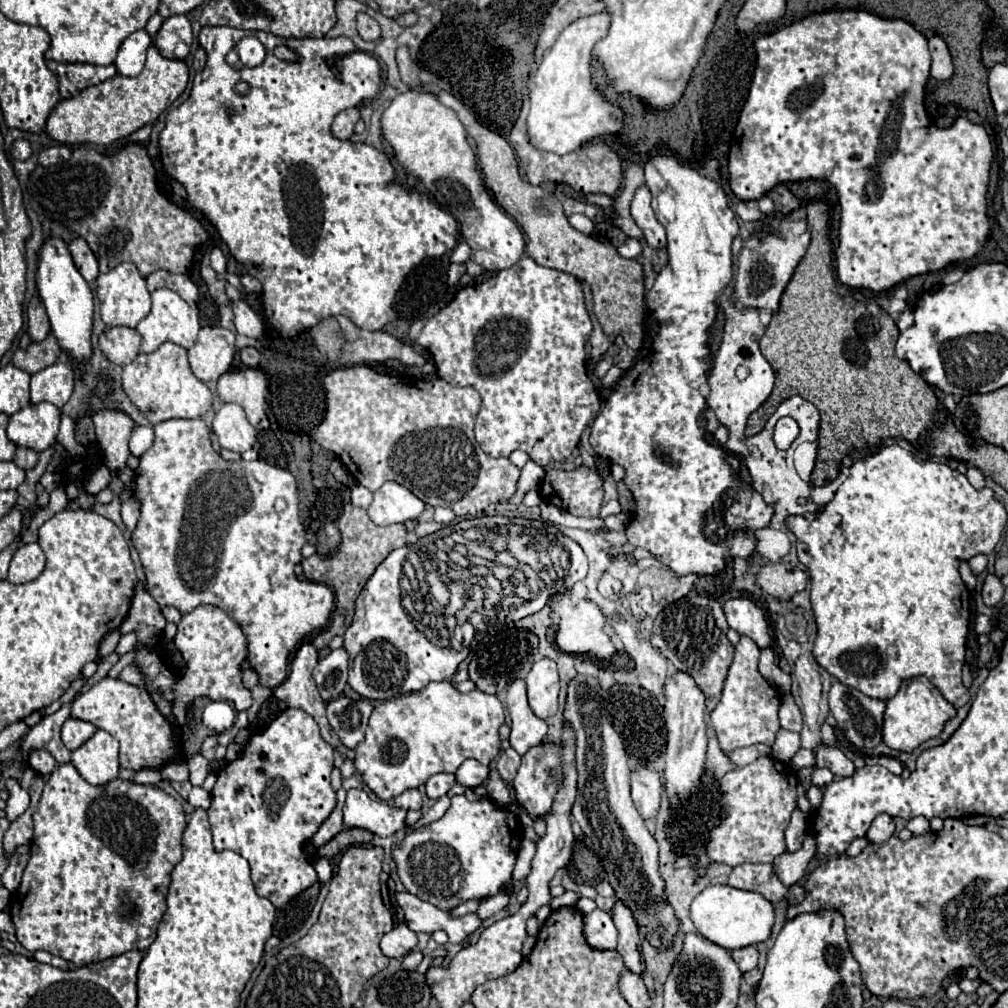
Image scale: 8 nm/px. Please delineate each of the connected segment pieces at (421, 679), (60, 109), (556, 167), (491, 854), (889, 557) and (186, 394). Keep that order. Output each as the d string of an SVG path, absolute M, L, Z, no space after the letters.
M410 546L394 550L370 576L364 590L356 600L352 624L344 634L344 648L350 657L348 684L362 698L386 700L422 690L430 682L448 680L458 664L468 656L470 646L432 646L424 634L416 628L414 618L402 606L400 578L402 564L410 552Z
M150 46L146 66L138 76L126 78L116 74L68 100L60 100L48 116L46 134L60 144L112 144L114 140L126 138L138 128L152 124L184 92L186 84L188 66L182 60L164 58L156 46Z
M524 98L520 116L508 136L510 146L514 148L520 166L526 170L526 178L530 184L540 184L546 180L552 182L562 182L568 184L570 188L574 188L576 192L584 192L584 194L606 194L606 196L614 196L620 182L622 182L622 166L620 166L620 158L602 142L584 142L584 148L578 148L570 154L558 156L552 152L542 152L536 150L532 144L528 144L526 138L526 116L528 116L528 98Z
M460 794L452 796L450 808L440 820L430 822L408 834L402 840L400 848L394 850L392 854L398 868L398 876L410 894L442 910L452 910L454 906L466 900L482 900L506 892L512 882L512 870L516 866L520 842L522 842L522 824L508 808L498 806L490 798L480 798L476 802L470 802L466 800L466 796Z
M898 444L890 446L880 446L874 454L868 454L866 458L854 462L850 466L848 478L838 486L834 498L816 512L812 520L806 516L788 516L786 518L786 528L794 532L796 536L796 548L798 548L798 560L806 564L810 570L810 602L812 602L812 612L814 620L818 626L818 634L814 640L814 658L816 662L832 676L836 676L842 684L856 688L864 692L870 698L878 700L888 700L896 694L900 688L902 680L914 678L914 676L926 676L938 690L940 694L956 708L964 706L970 700L968 688L962 684L962 664L964 664L964 652L966 652L966 636L968 636L968 625L970 623L970 601L971 594L958 572L958 564L962 560L972 558L974 554L990 554L996 546L996 542L1002 536L1002 530L1006 526L1006 510L1004 506L994 498L992 490L974 490L972 484L964 474L958 470L952 470L948 464L940 462L930 462L930 460L920 460L908 450L900 448Z
M172 342L162 344L152 354L138 354L134 362L126 364L122 372L122 388L150 424L170 418L200 418L212 408L212 394L208 386L192 374L186 350Z

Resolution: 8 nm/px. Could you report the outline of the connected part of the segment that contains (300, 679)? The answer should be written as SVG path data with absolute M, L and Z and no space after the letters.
M302 642L302 644L296 648L294 656L292 656L290 672L288 672L286 680L284 680L284 682L274 690L274 696L276 696L278 700L286 702L290 708L300 708L300 710L312 714L312 716L316 718L318 726L320 726L322 738L324 738L330 746L338 748L346 758L354 758L354 750L342 746L342 742L338 740L336 732L330 728L330 724L328 724L328 720L326 720L326 702L320 698L320 694L318 694L318 690L316 690L316 684L314 684L314 680L312 680L312 668L316 666L316 662L318 662L318 652L316 652L316 648L312 646L312 642Z

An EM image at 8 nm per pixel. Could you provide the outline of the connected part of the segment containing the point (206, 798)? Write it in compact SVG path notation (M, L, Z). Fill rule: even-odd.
M192 788L188 800L190 800L190 804L192 804L194 808L204 808L204 810L208 810L208 806L210 806L210 794L204 792L202 788Z

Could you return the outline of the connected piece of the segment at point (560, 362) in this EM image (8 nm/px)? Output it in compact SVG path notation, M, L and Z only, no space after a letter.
M522 256L512 268L498 272L496 276L480 282L480 284L470 284L466 288L462 288L452 302L448 302L442 310L438 310L422 328L420 336L418 336L418 344L422 348L426 348L436 364L436 372L440 378L448 378L448 382L452 386L472 386L478 390L478 394L482 396L482 406L480 412L476 416L476 426L474 426L474 434L476 440L480 444L480 448L492 456L492 458L500 458L500 456L510 456L514 450L524 450L532 462L536 462L538 466L548 466L556 460L566 460L572 456L572 450L578 446L580 436L584 432L584 428L592 422L592 418L598 414L600 410L600 398L594 390L594 384L588 378L586 372L586 342L592 334L592 320L588 316L588 310L584 306L584 292L580 286L580 280L574 278L572 274L560 272L560 270L552 270L552 268L544 268L540 264L536 264L530 256Z

